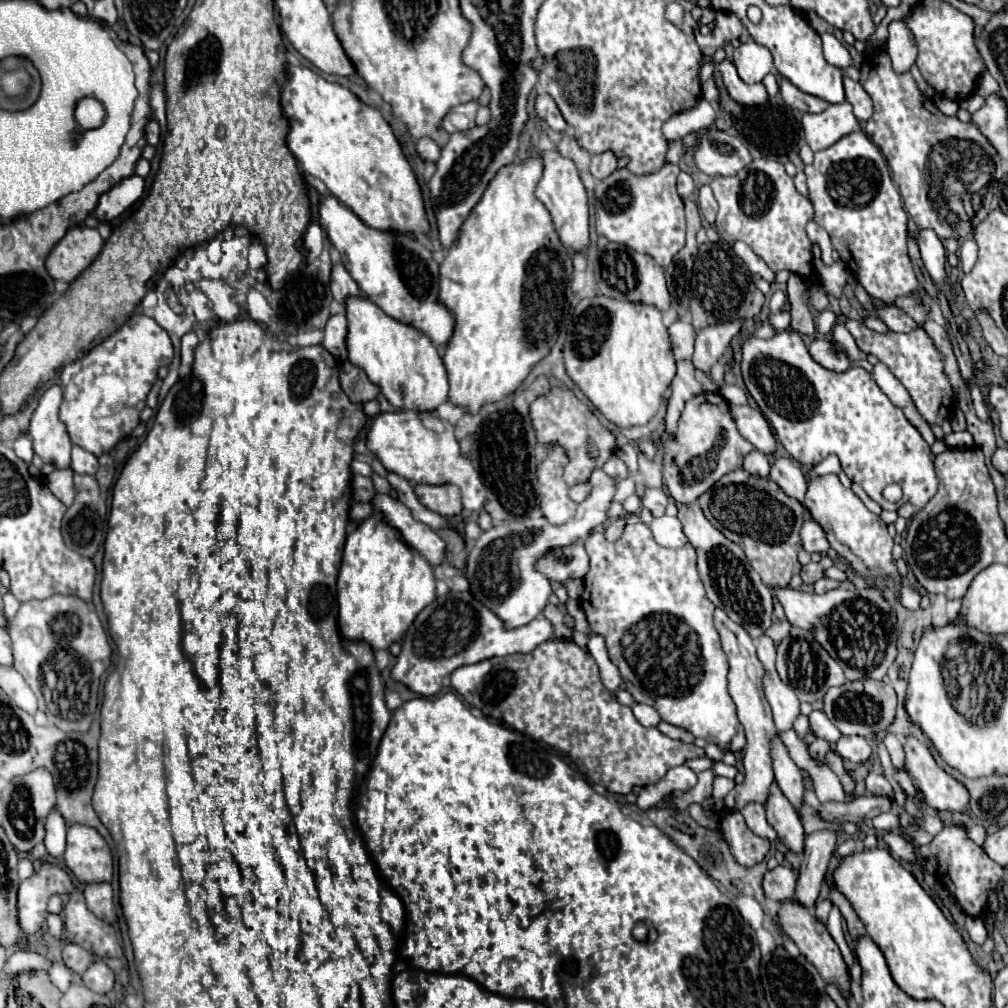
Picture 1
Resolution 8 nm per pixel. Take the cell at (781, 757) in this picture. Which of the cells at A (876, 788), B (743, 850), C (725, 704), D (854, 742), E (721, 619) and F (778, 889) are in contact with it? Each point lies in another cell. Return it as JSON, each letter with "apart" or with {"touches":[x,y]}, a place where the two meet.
{"A":"apart","B":"apart","C":"apart","D":"apart","E":{"touches":[772,758]},"F":"apart"}

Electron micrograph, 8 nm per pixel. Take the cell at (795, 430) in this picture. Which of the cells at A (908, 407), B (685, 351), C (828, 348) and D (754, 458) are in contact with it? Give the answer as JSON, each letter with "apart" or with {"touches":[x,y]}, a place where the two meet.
{"A":{"touches":[899,408]},"B":"apart","C":{"touches":[823,365]},"D":"apart"}

